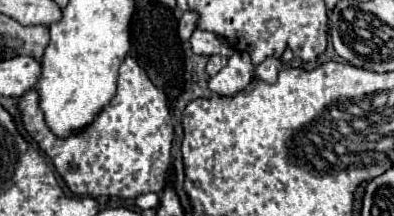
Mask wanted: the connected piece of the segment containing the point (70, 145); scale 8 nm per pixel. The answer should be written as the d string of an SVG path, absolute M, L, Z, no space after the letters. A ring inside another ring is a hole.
M129 56L119 68L117 94L109 106L89 124L81 134L67 140L51 134L39 110L39 96L35 90L19 100L23 124L35 138L39 148L53 160L73 194L79 196L117 196L137 198L147 192L161 194L165 188L167 170L171 168L171 144L175 138L173 118L167 106L167 96L145 74L145 70Z

